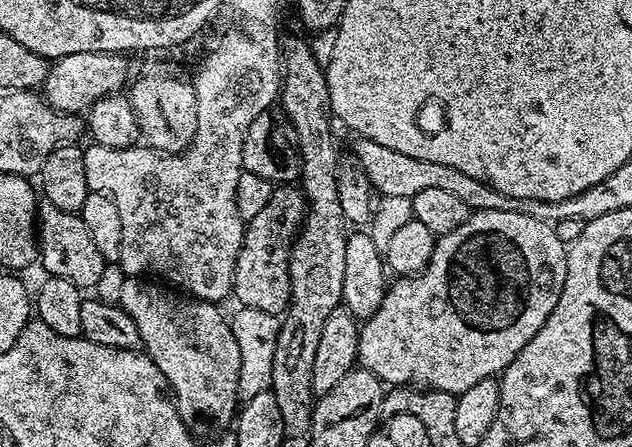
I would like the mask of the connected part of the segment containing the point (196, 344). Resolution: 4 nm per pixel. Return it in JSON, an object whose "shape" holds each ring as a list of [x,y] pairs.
{"shape":[[[127,276],[118,305],[137,324],[142,349],[166,378],[177,412],[185,423],[193,424],[200,418],[223,426],[236,417],[241,352],[237,340],[233,340],[228,315],[223,315],[216,303],[184,296],[143,276]]]}

